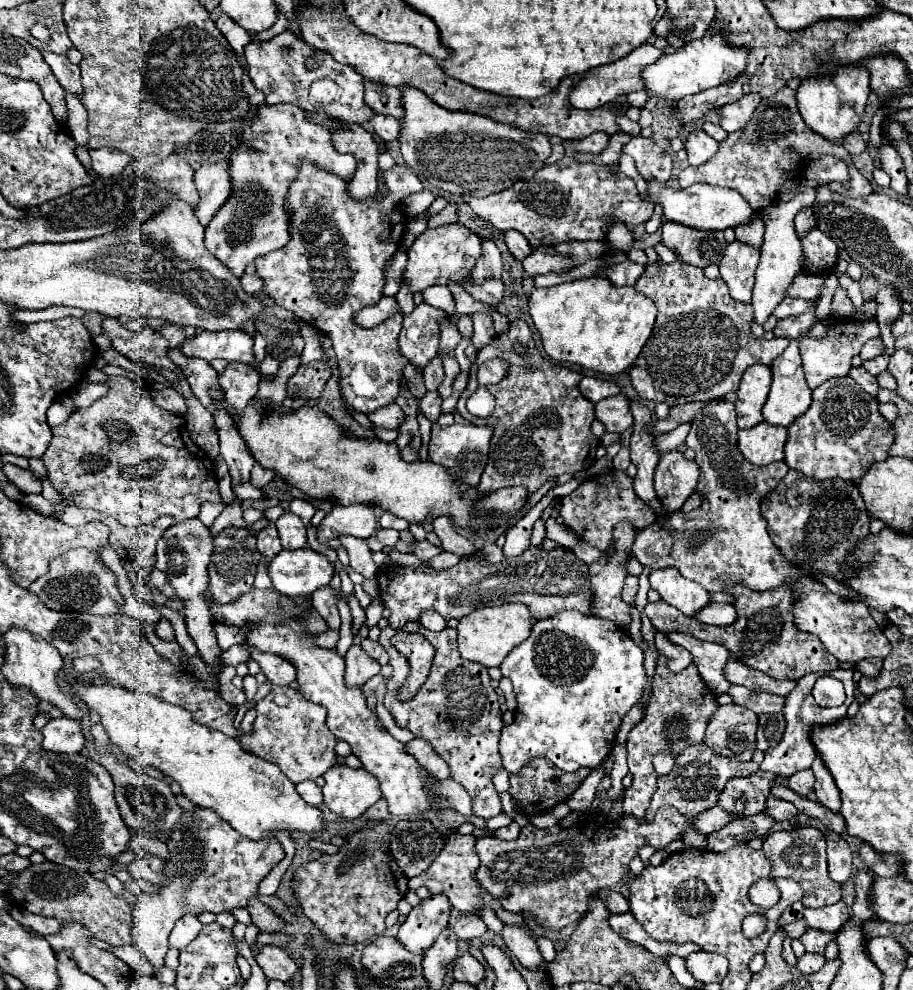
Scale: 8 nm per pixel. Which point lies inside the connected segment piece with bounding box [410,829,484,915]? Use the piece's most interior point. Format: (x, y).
(454, 872)

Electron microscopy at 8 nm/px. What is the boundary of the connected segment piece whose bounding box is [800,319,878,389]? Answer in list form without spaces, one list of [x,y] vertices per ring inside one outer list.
[[[834,319],[832,327],[828,329],[828,335],[824,339],[818,339],[818,341],[802,339],[800,341],[800,355],[802,355],[802,367],[804,367],[806,383],[810,385],[810,389],[816,389],[826,379],[848,375],[848,369],[852,365],[850,363],[852,357],[858,355],[862,345],[874,337],[878,337],[878,323],[876,321],[854,323],[850,319],[848,321],[846,319]]]

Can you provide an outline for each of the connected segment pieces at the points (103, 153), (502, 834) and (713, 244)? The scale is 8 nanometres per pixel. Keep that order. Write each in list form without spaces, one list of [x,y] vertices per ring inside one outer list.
[[[102,147],[102,149],[90,149],[92,157],[92,171],[100,177],[112,177],[124,171],[124,167],[130,163],[130,157],[124,155],[118,149]]]
[[[512,821],[508,827],[502,827],[502,829],[498,829],[494,835],[498,837],[498,839],[504,839],[504,841],[512,841],[512,839],[516,839],[518,835],[520,835],[520,825],[516,823],[516,821]]]
[[[666,221],[662,225],[662,243],[670,247],[682,263],[700,269],[710,263],[718,263],[728,245],[724,233],[688,229],[686,225],[672,221]]]

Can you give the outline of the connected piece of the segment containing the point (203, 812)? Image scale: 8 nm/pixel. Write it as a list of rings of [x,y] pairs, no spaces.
[[[198,807],[186,811],[180,823],[174,825],[170,835],[170,859],[166,863],[166,883],[158,895],[140,895],[134,905],[134,929],[132,941],[140,947],[154,969],[164,967],[168,953],[168,935],[184,913],[198,911],[232,911],[234,907],[246,907],[250,897],[257,897],[269,906],[286,923],[295,920],[295,910],[276,895],[264,896],[258,893],[258,883],[272,871],[276,863],[284,859],[284,849],[276,837],[264,837],[252,841],[236,833],[226,821],[222,821],[212,809]]]

